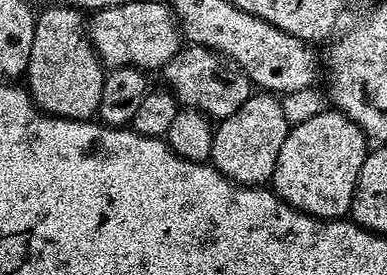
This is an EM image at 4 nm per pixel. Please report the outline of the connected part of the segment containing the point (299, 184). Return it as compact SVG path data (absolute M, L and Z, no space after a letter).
M334 109L319 111L288 130L270 186L284 203L314 219L342 219L350 212L357 173L368 150L367 136L349 116Z

